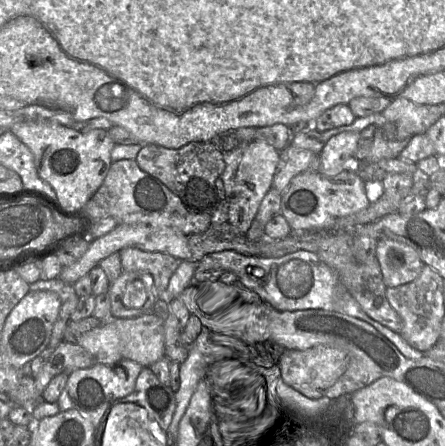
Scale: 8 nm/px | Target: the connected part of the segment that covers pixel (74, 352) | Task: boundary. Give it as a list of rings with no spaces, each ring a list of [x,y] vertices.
[[[62,341],[37,375],[31,375],[37,390],[43,393],[50,381],[59,374],[69,375],[75,370],[95,364],[93,356],[79,344]]]

